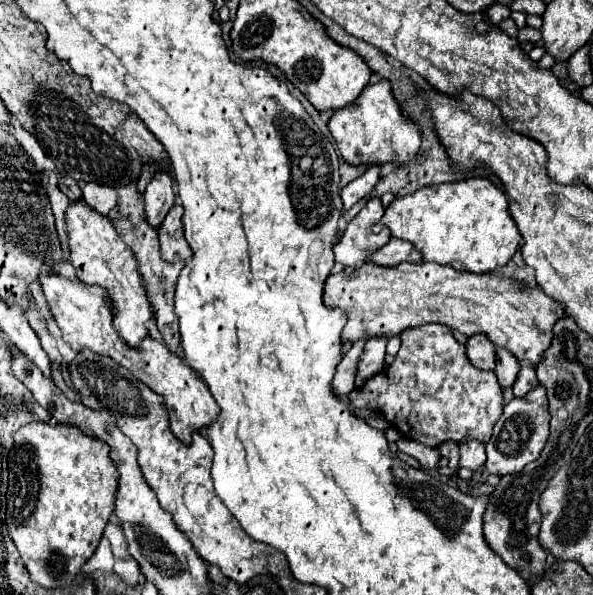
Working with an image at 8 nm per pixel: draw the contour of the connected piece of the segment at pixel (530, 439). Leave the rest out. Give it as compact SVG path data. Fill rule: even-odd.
M521 366L519 376L513 384L513 392L515 396L525 396L529 390L529 396L525 398L513 398L505 408L503 408L503 416L497 420L495 428L493 428L493 436L487 442L487 470L491 474L517 474L521 472L529 462L537 460L537 456L541 454L547 438L549 438L549 404L547 404L547 396L545 396L545 388L541 388L541 384L535 376L535 368L533 366Z

